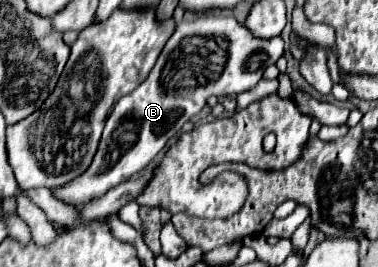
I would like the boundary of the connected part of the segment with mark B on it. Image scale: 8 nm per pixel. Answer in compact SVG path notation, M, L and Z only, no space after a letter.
M219 16L183 20L165 44L149 76L139 84L139 88L115 104L107 118L91 168L63 188L55 188L53 194L69 204L81 204L103 196L109 188L145 170L147 164L165 148L167 140L173 138L187 120L203 110L209 96L235 98L237 94L253 88L263 78L265 68L275 64L281 56L281 36L259 40L235 18L223 18L221 22Z

